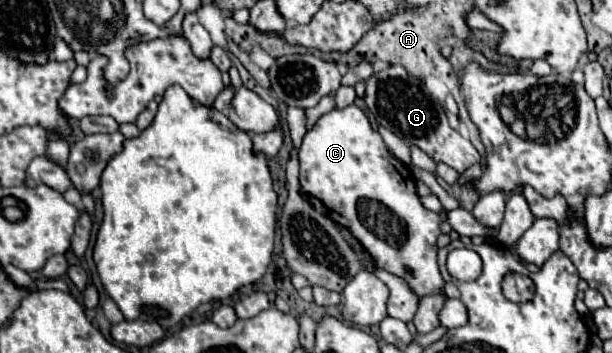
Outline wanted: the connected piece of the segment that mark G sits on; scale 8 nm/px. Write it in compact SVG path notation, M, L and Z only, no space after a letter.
M389 67L389 69L383 69L375 75L371 75L367 81L363 99L367 103L367 109L371 111L371 117L375 117L375 121L381 127L391 129L391 131L395 131L397 137L405 139L407 143L417 145L433 161L445 163L459 173L463 173L467 167L479 163L481 157L479 157L477 149L473 147L473 143L449 127L443 105L439 101L435 101L433 97L429 97L423 91L421 79L409 75L403 67Z

